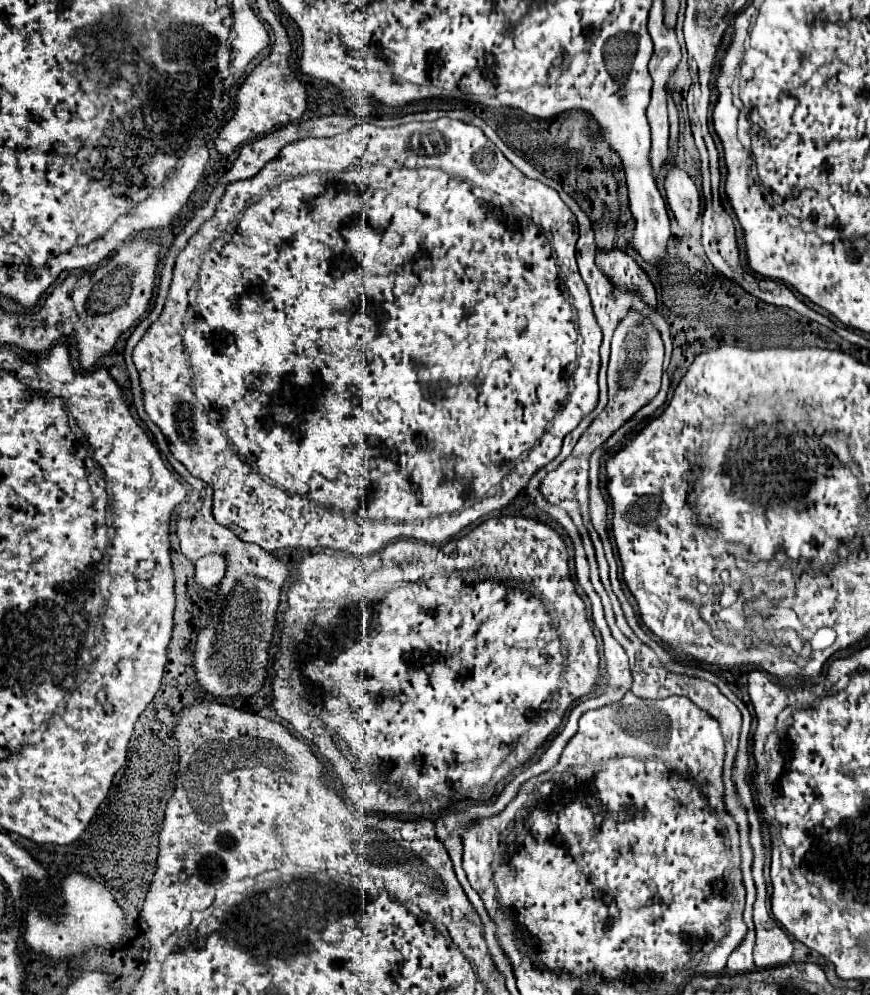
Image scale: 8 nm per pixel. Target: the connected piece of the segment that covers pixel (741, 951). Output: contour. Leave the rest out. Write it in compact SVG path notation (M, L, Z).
M751 926L747 930L747 936L743 940L743 944L739 944L735 948L735 952L731 952L729 960L727 960L727 968L731 972L751 972L755 970L755 964L753 964L753 944L755 944L755 928Z

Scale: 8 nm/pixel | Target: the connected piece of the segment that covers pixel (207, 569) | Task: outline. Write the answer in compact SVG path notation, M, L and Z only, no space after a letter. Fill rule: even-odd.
M209 554L195 562L195 582L203 588L211 588L221 582L227 568L227 560L221 554Z

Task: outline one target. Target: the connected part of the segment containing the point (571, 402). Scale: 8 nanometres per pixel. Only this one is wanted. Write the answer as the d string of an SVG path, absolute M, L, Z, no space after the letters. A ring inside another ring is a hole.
M439 118L439 120L435 120L435 122L409 122L409 124L403 124L403 126L395 126L395 128L379 128L379 126L373 126L373 124L370 124L370 123L367 123L367 122L365 122L365 121L360 121L360 122L359 122L359 123L358 123L358 124L355 124L355 126L353 126L353 128L351 128L351 130L347 130L347 132L343 132L343 134L337 134L337 136L333 136L333 138L303 138L303 140L299 140L299 142L291 142L291 144L289 144L289 146L285 146L285 148L283 148L283 152L279 152L279 156L277 156L277 158L275 158L275 160L271 160L271 162L267 162L267 164L265 164L265 166L263 166L263 168L261 168L261 172L259 172L259 174L257 174L257 176L253 176L253 178L251 178L251 180L241 180L241 182L229 182L229 184L227 184L227 186L225 186L225 194L223 194L223 198L221 198L221 200L219 200L219 204L217 204L217 208L215 208L215 214L213 214L213 218L211 218L211 220L207 220L207 222L205 222L205 224L203 224L203 226L201 226L201 228L199 228L199 230L197 230L197 232L195 232L195 234L193 234L193 236L191 236L191 240L189 240L189 242L187 242L187 246L185 246L185 248L183 248L183 250L181 250L181 252L179 252L179 256L177 256L177 262L175 262L175 268L173 268L173 280L171 280L171 286L169 286L169 296L167 296L167 302L165 302L165 308L163 308L163 312L161 312L161 316L159 316L159 320L157 320L157 322L155 322L155 324L151 324L151 328L149 328L149 330L147 330L147 332L145 332L145 336L143 336L143 338L141 338L141 340L139 340L139 344L137 344L137 346L135 346L135 350L133 350L133 364L135 364L135 368L137 368L137 372L139 372L139 382L141 382L141 390L143 390L143 398L145 398L145 412L147 412L147 414L149 414L149 418L151 418L151 420L153 420L153 422L155 422L155 424L157 424L157 426L159 426L159 430L161 430L161 432L163 432L163 436L165 436L165 438L167 438L167 442L169 442L169 448L171 448L171 452L173 452L173 456L175 456L175 458L177 458L177 460L179 460L179 462L181 462L181 464L183 464L183 466L185 466L185 468L187 468L187 470L189 470L189 472L191 472L191 474L193 474L193 476L197 476L197 478L201 478L201 480L203 480L203 482L207 482L207 484L209 484L209 486L211 486L211 488L213 488L213 518L215 518L215 520L217 520L217 522L219 522L219 524L223 524L223 526L227 526L227 528L229 528L229 530L231 530L231 532L233 532L233 534L235 534L235 536L237 536L237 538L241 538L241 540L243 540L243 542L251 542L251 544L257 544L257 546L261 546L261 548L263 548L263 550L269 550L269 552L271 552L271 550L283 550L283 548L317 548L317 546L321 546L321 548L333 548L333 550L341 550L341 552L349 552L349 554L355 554L355 556L369 556L369 554L375 554L375 552L377 552L377 550L381 550L381 548L383 548L383 546L385 546L385 544L389 544L389 542L391 542L391 540L397 540L397 538L415 538L415 540L423 540L423 542L427 542L427 544L443 544L443 542L447 542L447 540L449 540L449 538L451 538L451 536L455 536L455 534L457 534L457 532L461 532L461 530L463 530L463 528L465 528L465 526L469 526L469 524L473 524L473 522L475 522L475 520L479 520L479 518L481 518L481 516L485 516L485 514L489 514L489 512L493 512L493 510L499 510L499 508L505 508L505 506L507 506L507 504L509 504L509 502L511 502L511 500L513 500L513 498L515 498L515 496L517 496L517 494L519 494L519 492L521 492L521 490L523 490L523 488L525 488L525 486L527 486L527 482L529 482L529 478L531 478L531 476L533 476L533 474L535 474L535 472L537 472L537 470L541 470L541 468L543 468L543 466L547 466L547 464L549 464L549 462L551 462L551 460L553 460L553 458L557 458L557 454L559 454L559 452L561 452L561 444L563 444L563 438L565 438L565 436L567 436L567 434L569 434L569 432L571 432L571 430L573 430L573 428L575 428L575 426L577 426L577 424L579 424L579 422L581 422L581 420L583 420L583 418L585 418L585 416L587 416L587 414L589 414L589 412L591 412L591 410L593 410L593 408L595 408L595 406L597 406L597 402L599 402L599 386L597 386L597 372L599 372L599 346L601 346L601 328L599 328L599 324L597 324L597 320L595 320L595 316L593 316L593 308L591 308L591 298L589 298L589 292L587 292L587 286L585 286L585 284L583 284L583 280L581 280L581 276L579 276L579 270L577 270L577 262L575 262L575 244L577 244L577 238L579 238L579 232L577 232L577 224L575 224L575 216L573 216L573 212L571 212L571 210L569 210L569 208L567 208L567 204L565 204L565 202L563 202L563 200L561 200L561 198L559 198L559 194L557 194L557 192L555 192L555 190L551 190L551 188L547 188L547 186L545 186L545 184L541 184L541 182L539 182L539 180L531 180L531 178L527 178L527 176L523 176L523 174L521 174L521 172L519 172L519 170L517 170L517 168L515 168L515 166L513 166L513 164L511 164L511 162L509 162L509 160L507 160L507 158L505 158L505 156L503 156L503 152L501 152L501 150L499 150L499 148L497 148L497 146L495 146L495 144L491 144L491 140L489 140L489 138L487 138L487 136L485 136L485 134L483 134L483 132L481 132L481 130L479 130L479 128L477 128L477 126L469 126L469 124L465 124L465 122L459 122L459 120L451 120L451 118ZM197 400L199 400L199 402L201 402L201 404L205 404L205 406L207 406L207 410L211 410L211 412L217 412L217 414L219 414L219 428L217 428L217 426L213 426L213 424L211 424L211 422L209 422L209 418L207 418L207 414L205 414L205 412L203 412L203 406L201 406L201 404L199 404L199 402L197 402ZM227 438L229 438L229 440L231 440L231 444L233 444L233 446L235 446L235 448L237 448L237 452L239 452L239 454L241 454L241 456L247 456L247 458L251 458L251 460L253 460L253 468L255 468L255 470L257 470L257 472L259 472L259 474L261 474L261 476L265 476L265 478L267 478L267 480L269 480L269 482L271 482L271 484L269 484L269 482L265 482L265 480L263 480L263 478L261 478L261 476L259 476L259 474L257 474L257 472L253 472L253 470L251 470L251 468L249 468L249 466L247 466L247 464L245 464L245 462L243 462L243 460L239 460L239 456L237 456L237 452L235 452L235 450L233 450L233 446L231 446L231 444L229 444L229 440L227 440Z

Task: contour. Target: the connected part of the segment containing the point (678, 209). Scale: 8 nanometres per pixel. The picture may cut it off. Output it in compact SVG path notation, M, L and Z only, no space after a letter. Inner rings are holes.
M675 164L667 166L667 176L665 176L665 192L667 192L667 202L669 208L681 228L691 228L693 222L699 216L699 206L701 206L701 196L693 180L685 170L681 170Z

